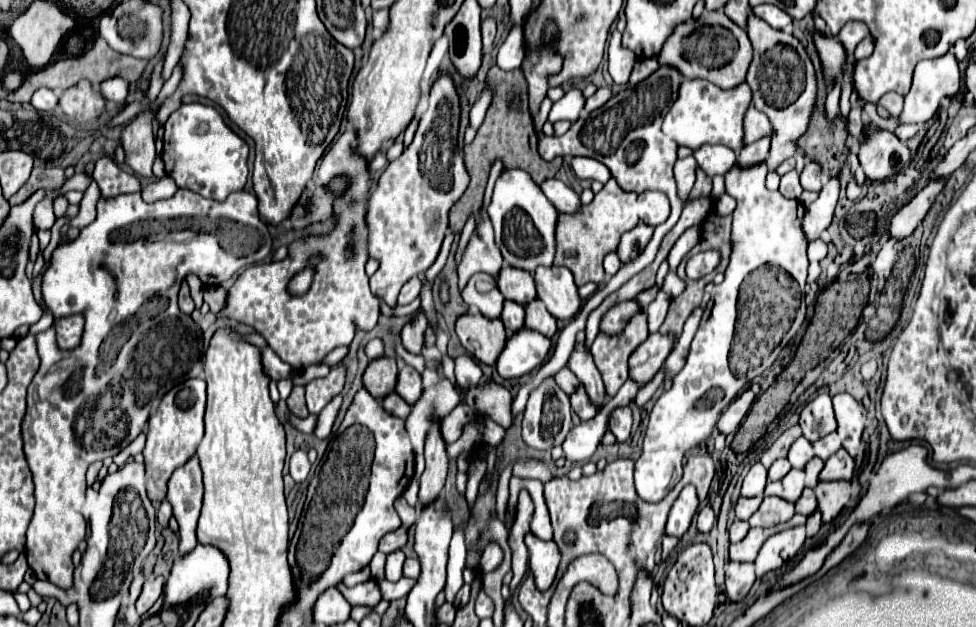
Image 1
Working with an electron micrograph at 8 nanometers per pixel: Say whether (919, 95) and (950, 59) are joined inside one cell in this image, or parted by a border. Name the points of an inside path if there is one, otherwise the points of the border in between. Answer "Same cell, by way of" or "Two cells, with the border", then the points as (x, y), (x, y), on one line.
Same cell, by way of (932, 77)

